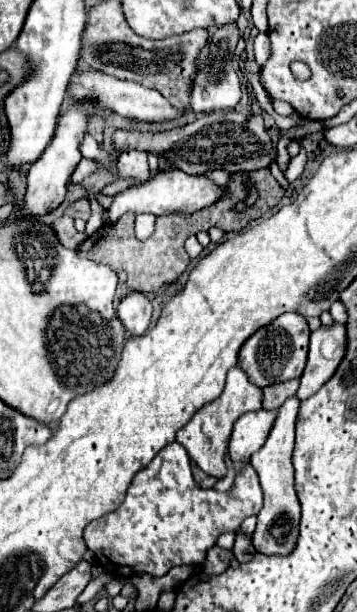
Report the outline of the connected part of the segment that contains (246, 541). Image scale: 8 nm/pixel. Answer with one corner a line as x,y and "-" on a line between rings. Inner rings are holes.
241,530
235,532
235,546
233,546
233,554
239,560
239,564
249,562
255,556
255,546
251,544
251,538
247,534
243,534

